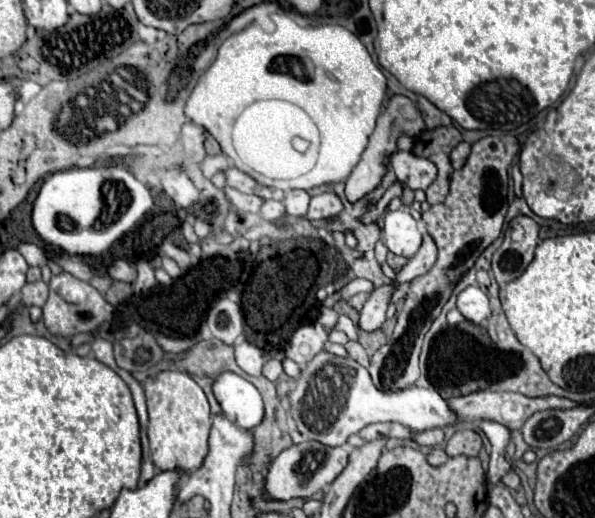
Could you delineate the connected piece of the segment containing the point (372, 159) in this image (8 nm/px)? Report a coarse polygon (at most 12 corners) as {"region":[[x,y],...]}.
{"region":[[394,95],[380,113],[368,149],[346,181],[350,203],[386,175],[400,135],[418,137],[418,107]]}

